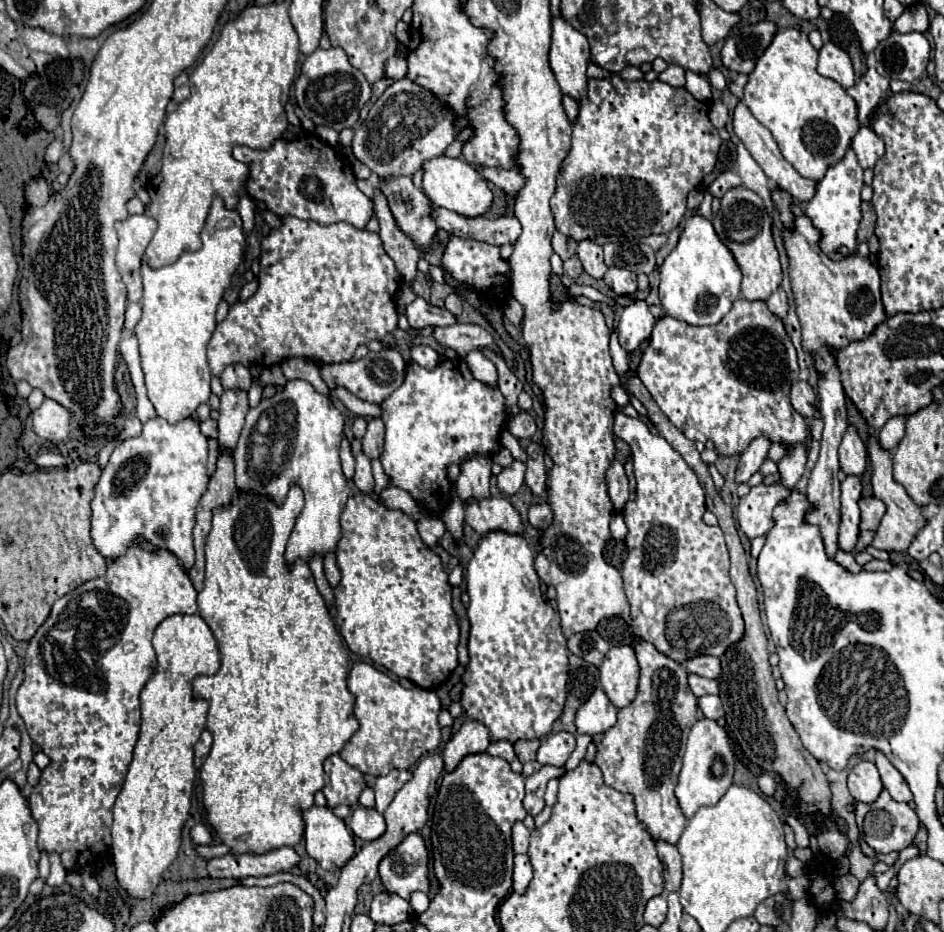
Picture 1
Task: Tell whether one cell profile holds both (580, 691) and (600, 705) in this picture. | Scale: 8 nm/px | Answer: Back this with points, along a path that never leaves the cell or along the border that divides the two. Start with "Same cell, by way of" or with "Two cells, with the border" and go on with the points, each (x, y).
Two cells, with the border (577, 734), (575, 725), (576, 712), (590, 698), (594, 690), (600, 686)

